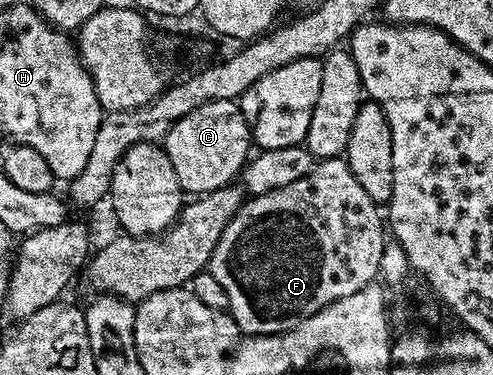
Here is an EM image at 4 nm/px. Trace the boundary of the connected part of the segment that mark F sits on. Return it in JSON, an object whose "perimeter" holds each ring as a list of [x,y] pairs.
{"perimeter":[[[347,158],[322,159],[306,177],[282,185],[282,189],[245,198],[238,213],[222,229],[207,270],[226,289],[228,311],[245,336],[280,335],[334,301],[371,288],[372,278],[380,275],[384,235],[386,239],[385,216],[350,173]]]}

